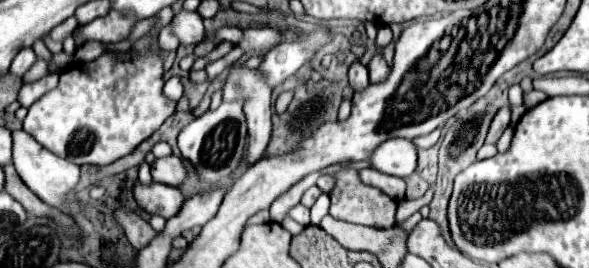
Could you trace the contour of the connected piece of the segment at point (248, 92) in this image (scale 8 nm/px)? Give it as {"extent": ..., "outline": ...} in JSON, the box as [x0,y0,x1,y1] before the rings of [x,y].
{"extent":[224,67,272,169],"outline":[[[234,67],[230,71],[224,83],[224,99],[232,101],[238,99],[240,95],[246,97],[244,113],[248,121],[248,153],[246,159],[242,161],[242,167],[248,169],[262,159],[272,131],[268,85],[264,83],[262,75],[256,69]]]}

